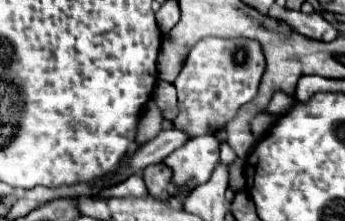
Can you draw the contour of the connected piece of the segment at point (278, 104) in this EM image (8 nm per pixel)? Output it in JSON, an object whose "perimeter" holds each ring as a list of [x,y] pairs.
{"perimeter":[[[273,95],[273,99],[271,99],[271,103],[269,103],[269,107],[267,107],[267,111],[269,113],[287,113],[289,111],[289,107],[291,107],[291,99],[289,99],[289,95]]]}

